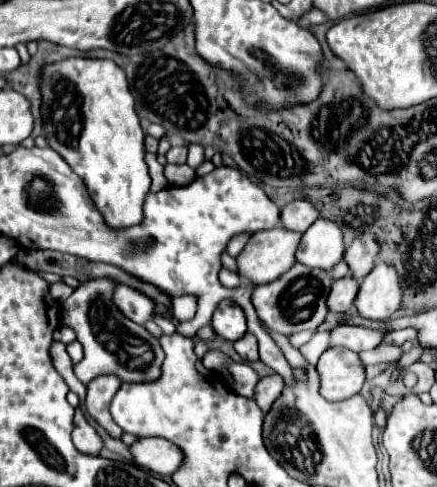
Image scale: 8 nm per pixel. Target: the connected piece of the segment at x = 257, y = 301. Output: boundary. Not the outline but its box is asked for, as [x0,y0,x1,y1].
[251,262,333,336]

